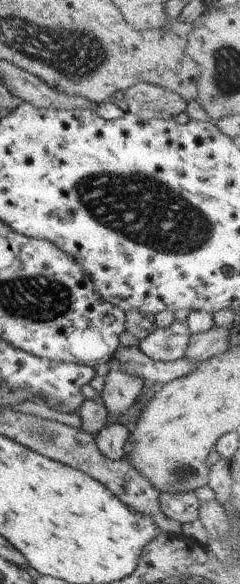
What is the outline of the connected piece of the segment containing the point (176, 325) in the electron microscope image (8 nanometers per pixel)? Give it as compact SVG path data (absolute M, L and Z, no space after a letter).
M173 320L173 323L165 328L155 328L155 330L146 338L138 342L137 348L154 361L176 361L184 357L185 349L189 340L189 330L186 322Z

